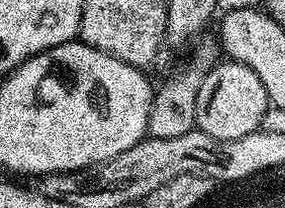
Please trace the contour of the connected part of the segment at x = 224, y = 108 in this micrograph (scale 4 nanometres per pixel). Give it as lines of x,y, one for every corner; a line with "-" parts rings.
225,59
212,67
198,86
196,128
220,141
246,138
246,134
261,131
260,123
269,106
266,86
262,86
258,74
237,60

